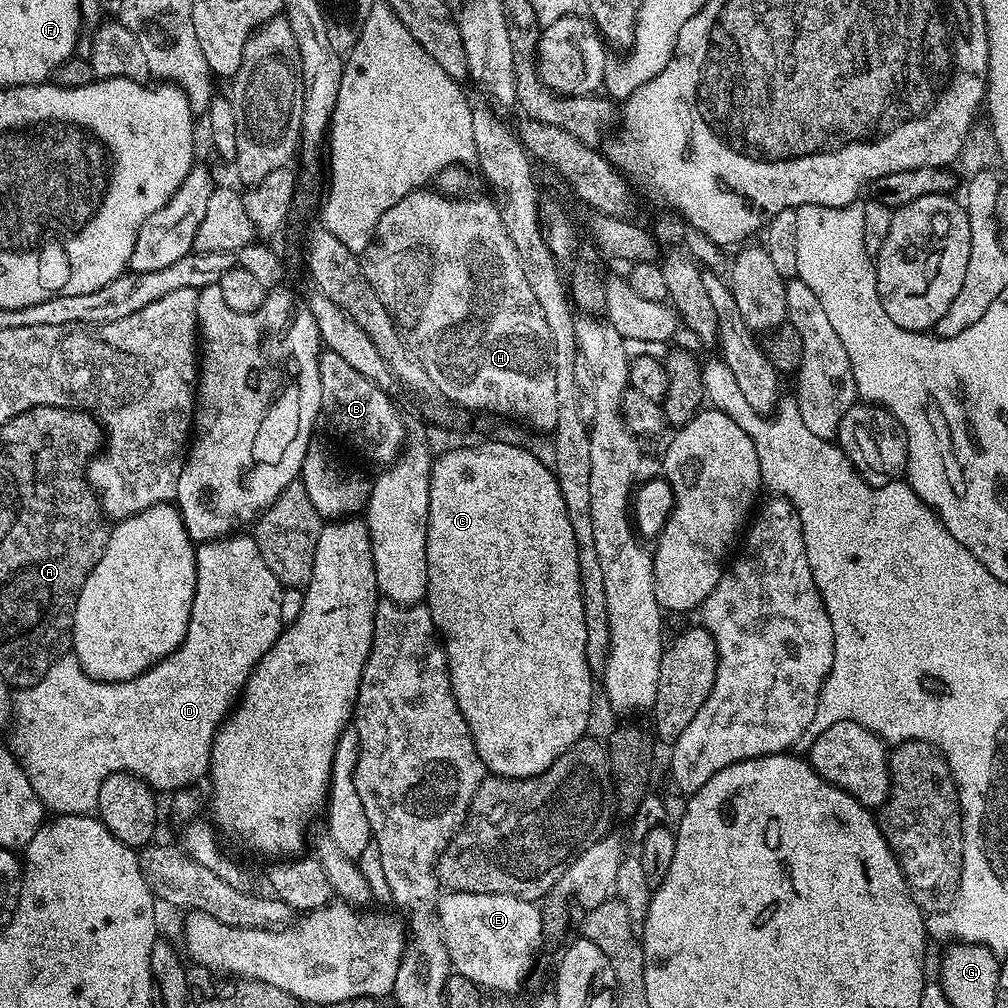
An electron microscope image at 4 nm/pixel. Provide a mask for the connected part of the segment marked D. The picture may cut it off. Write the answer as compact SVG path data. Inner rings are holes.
M255 535L222 536L219 540L205 540L197 547L196 590L186 638L175 652L145 670L152 676L152 768L140 768L140 748L136 748L135 776L140 776L154 790L171 794L178 788L195 785L200 782L196 780L209 775L216 729L229 715L230 705L241 693L254 665L270 646L274 646L286 622L298 618L303 601L301 589L284 588L282 591L280 580L274 578L270 566L262 562Z

